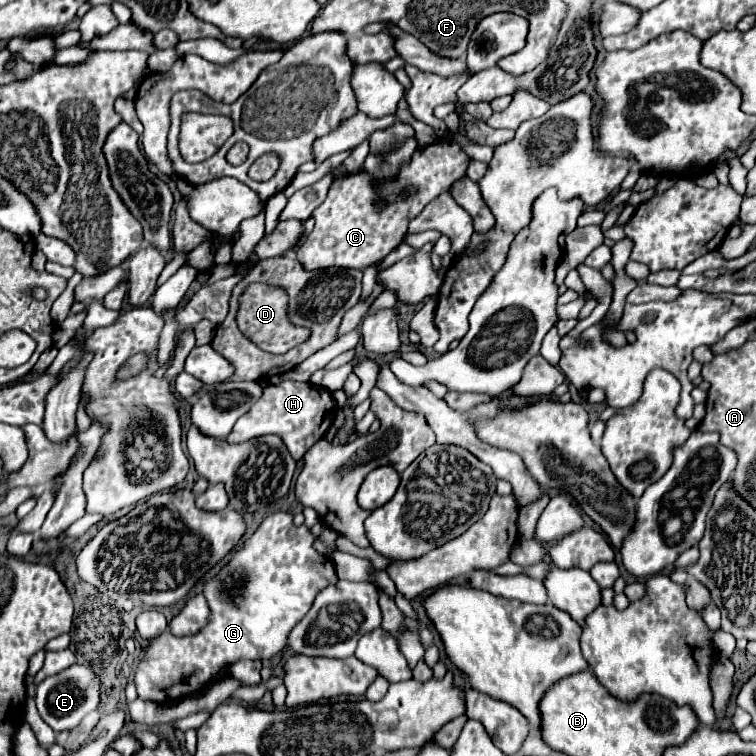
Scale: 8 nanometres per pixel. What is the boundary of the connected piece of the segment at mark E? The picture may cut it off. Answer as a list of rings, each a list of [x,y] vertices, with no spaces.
[[[74,663],[68,669],[46,677],[36,689],[36,705],[42,719],[56,731],[74,729],[90,711],[100,705],[102,697],[102,677],[86,663]]]

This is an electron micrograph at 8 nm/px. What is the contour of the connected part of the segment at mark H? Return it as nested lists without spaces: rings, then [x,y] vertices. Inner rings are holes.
[[[280,381],[278,385],[268,385],[262,393],[262,397],[250,407],[246,415],[242,415],[232,433],[228,435],[228,443],[242,443],[252,437],[260,437],[266,433],[276,433],[282,437],[284,445],[288,447],[290,455],[300,461],[304,453],[324,437],[328,427],[332,425],[336,411],[336,401],[330,391],[324,387],[310,389],[310,383],[296,383],[296,381]]]

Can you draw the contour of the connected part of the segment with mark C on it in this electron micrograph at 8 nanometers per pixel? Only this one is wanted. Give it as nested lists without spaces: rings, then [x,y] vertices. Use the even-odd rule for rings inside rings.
[[[446,133],[430,145],[418,147],[412,159],[400,165],[400,173],[392,181],[378,185],[380,193],[376,193],[376,185],[368,179],[364,169],[338,177],[332,183],[326,201],[312,213],[314,231],[298,249],[298,263],[302,263],[306,271],[324,267],[366,269],[384,259],[404,241],[410,221],[418,217],[432,199],[448,193],[450,187],[466,175],[470,161],[464,147]]]

